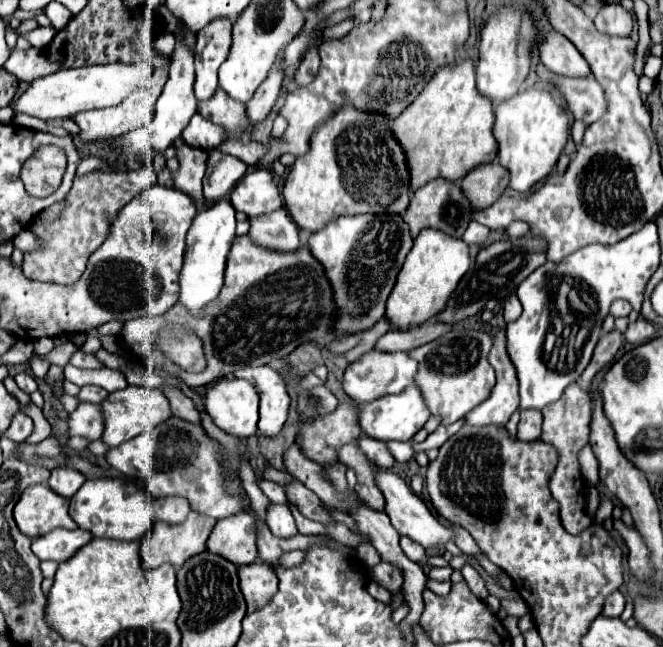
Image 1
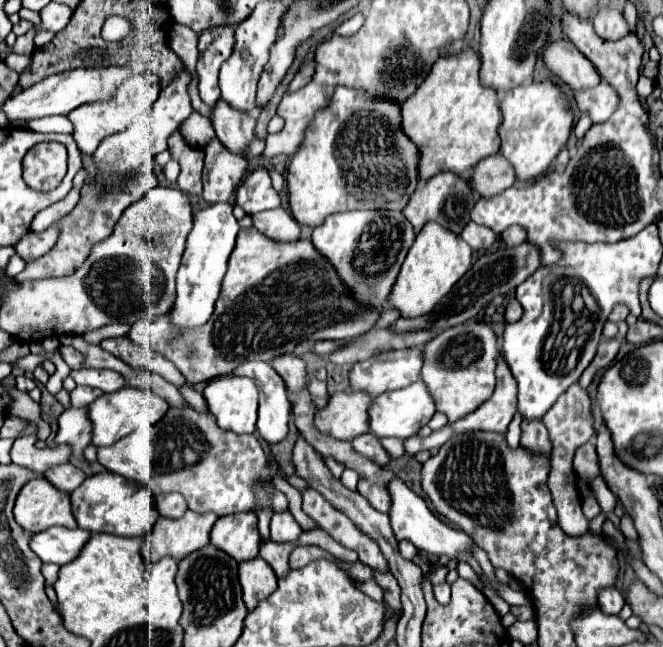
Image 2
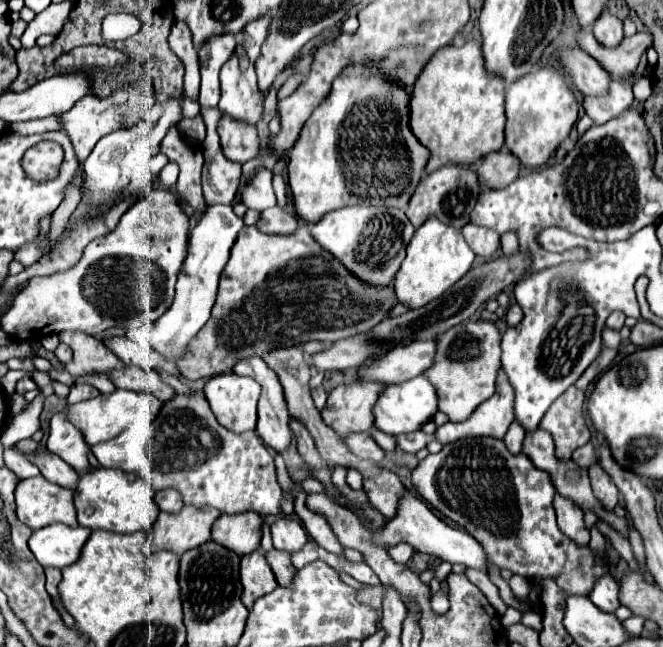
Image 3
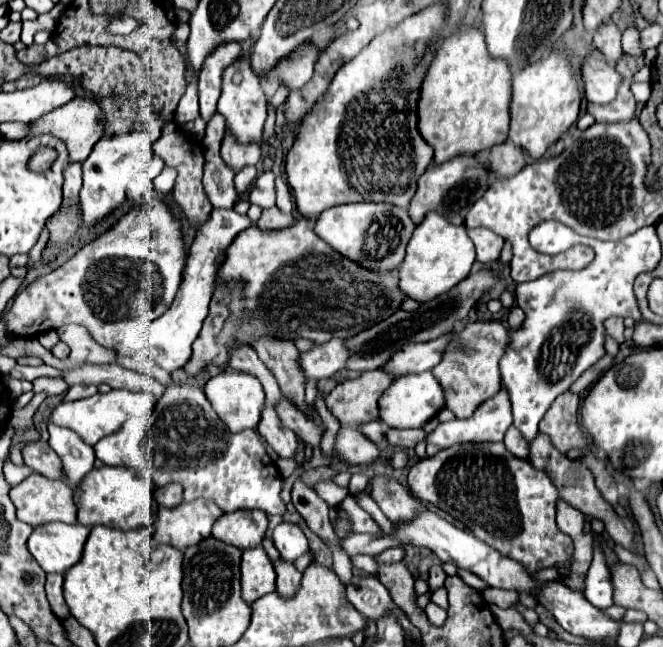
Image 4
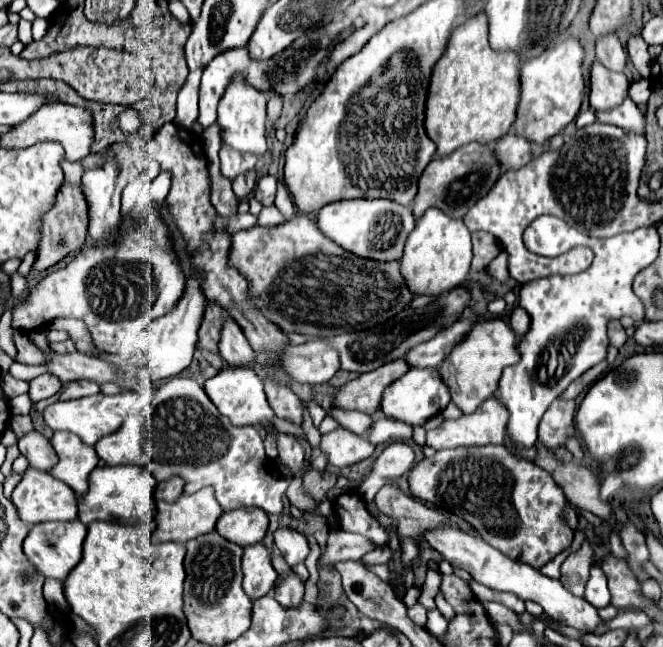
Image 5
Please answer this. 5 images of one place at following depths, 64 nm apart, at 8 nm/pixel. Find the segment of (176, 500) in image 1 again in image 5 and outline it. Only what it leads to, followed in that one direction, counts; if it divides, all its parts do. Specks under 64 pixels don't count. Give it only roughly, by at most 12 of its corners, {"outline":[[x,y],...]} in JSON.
{"outline":[[172,476],[158,482],[156,500],[172,502],[184,490],[184,480]]}

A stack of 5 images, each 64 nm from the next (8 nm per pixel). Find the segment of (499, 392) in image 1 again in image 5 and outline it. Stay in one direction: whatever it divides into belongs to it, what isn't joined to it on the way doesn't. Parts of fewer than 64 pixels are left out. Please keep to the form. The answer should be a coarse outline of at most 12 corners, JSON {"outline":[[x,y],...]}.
{"outline":[[488,400],[428,430],[434,450],[504,442],[508,412]]}

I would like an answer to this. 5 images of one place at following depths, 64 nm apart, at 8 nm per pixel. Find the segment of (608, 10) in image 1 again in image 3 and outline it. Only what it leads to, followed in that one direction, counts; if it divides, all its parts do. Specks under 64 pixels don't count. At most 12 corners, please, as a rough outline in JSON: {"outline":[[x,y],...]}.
{"outline":[[604,12],[592,34],[606,48],[616,48],[624,34],[622,22]]}

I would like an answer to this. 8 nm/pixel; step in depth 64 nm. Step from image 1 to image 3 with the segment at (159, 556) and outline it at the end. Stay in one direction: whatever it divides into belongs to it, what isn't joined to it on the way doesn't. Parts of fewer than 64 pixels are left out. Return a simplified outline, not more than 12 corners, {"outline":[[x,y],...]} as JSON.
{"outline":[[186,504],[160,512],[152,546],[184,554],[210,540],[222,512]]}

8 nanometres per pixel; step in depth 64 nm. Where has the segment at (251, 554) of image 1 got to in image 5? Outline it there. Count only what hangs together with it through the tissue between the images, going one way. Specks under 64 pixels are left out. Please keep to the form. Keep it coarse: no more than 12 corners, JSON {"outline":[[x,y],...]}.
{"outline":[[260,508],[224,512],[216,532],[234,544],[262,542],[268,514]]}

